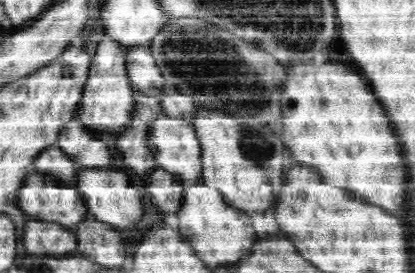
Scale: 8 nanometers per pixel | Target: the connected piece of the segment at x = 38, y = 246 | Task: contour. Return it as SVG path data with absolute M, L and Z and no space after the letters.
M31 220L25 224L23 250L29 254L41 254L63 257L70 256L71 250L77 249L78 240L72 229L57 223Z

